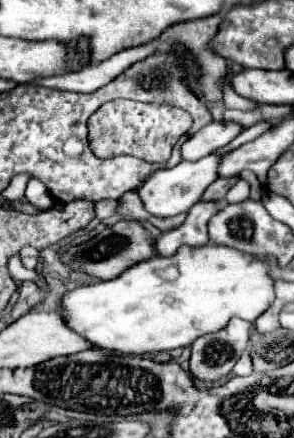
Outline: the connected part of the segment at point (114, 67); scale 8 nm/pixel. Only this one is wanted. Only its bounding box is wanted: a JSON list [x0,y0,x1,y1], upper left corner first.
[32,41,156,93]

